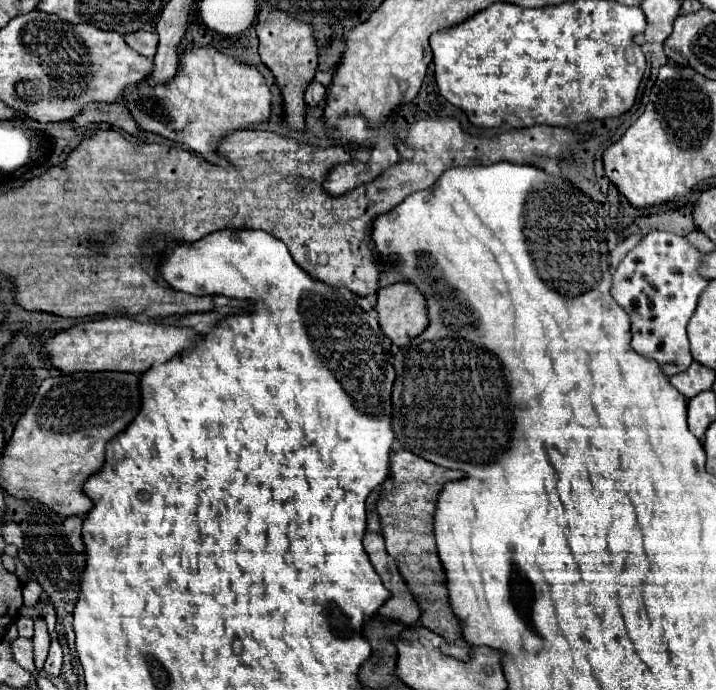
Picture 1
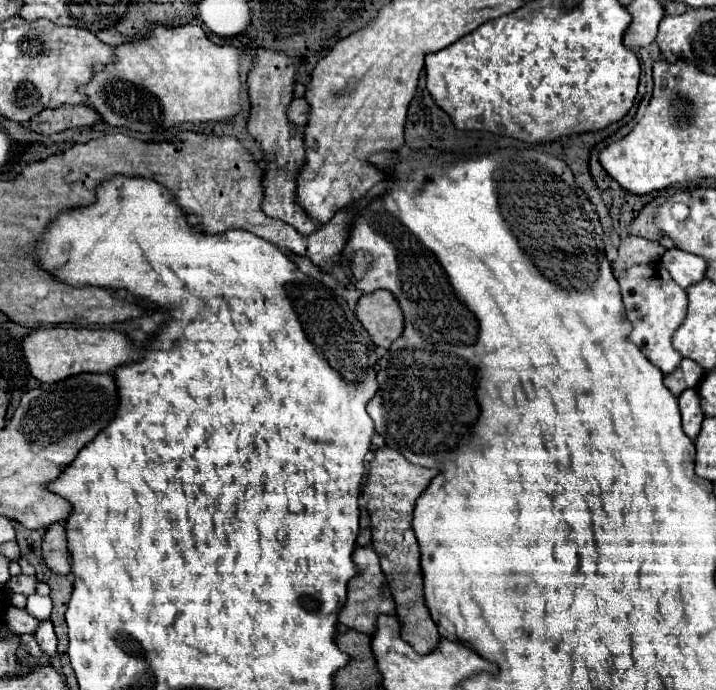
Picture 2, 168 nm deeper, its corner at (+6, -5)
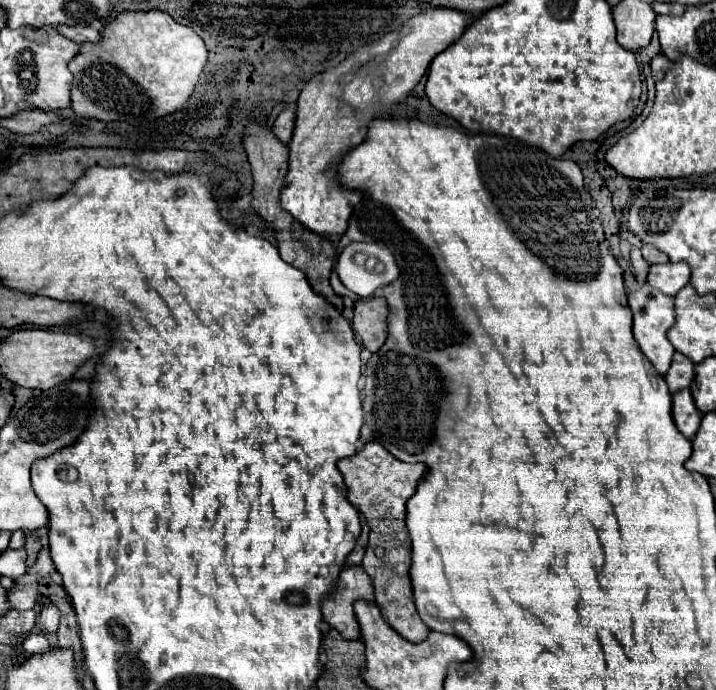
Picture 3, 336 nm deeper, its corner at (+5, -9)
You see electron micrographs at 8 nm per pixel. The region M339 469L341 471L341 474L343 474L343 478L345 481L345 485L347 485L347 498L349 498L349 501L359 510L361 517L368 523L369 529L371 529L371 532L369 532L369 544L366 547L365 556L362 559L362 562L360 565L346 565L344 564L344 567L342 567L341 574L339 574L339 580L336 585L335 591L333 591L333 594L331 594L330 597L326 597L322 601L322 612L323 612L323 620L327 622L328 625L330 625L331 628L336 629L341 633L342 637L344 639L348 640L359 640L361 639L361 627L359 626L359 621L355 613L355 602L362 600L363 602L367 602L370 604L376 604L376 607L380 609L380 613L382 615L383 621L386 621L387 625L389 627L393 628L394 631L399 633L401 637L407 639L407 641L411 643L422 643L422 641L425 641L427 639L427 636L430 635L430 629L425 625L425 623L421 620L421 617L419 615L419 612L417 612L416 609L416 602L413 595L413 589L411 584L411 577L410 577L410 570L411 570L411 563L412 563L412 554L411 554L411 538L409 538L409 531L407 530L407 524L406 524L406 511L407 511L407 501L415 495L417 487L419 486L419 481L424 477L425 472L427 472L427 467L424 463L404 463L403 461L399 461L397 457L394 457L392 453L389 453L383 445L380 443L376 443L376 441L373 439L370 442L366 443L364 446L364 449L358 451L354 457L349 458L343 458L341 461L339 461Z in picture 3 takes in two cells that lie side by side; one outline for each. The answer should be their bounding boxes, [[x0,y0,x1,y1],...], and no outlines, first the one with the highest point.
[[339,439,430,643],[322,564,375,639]]

